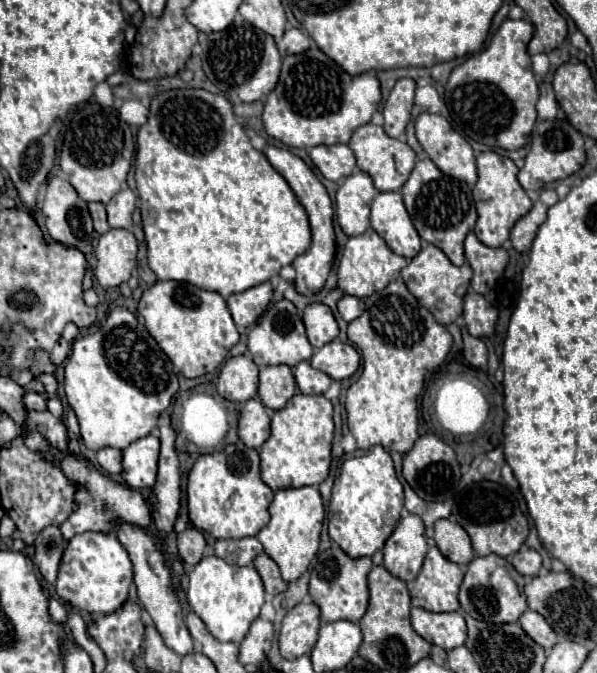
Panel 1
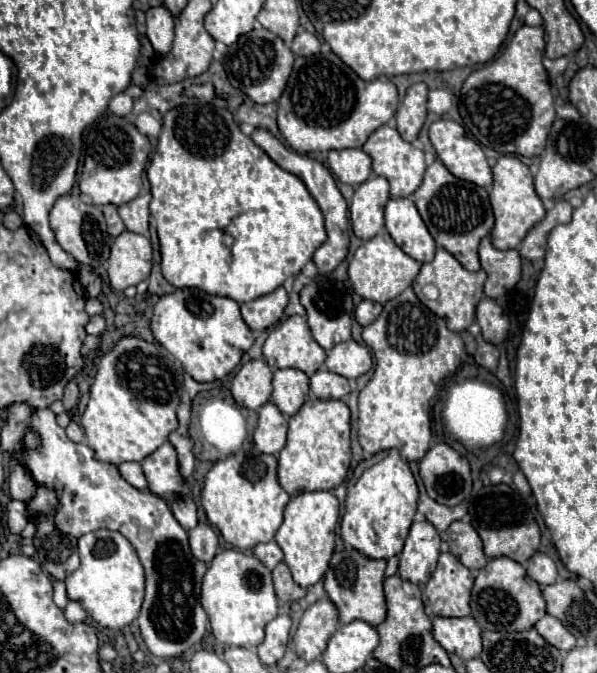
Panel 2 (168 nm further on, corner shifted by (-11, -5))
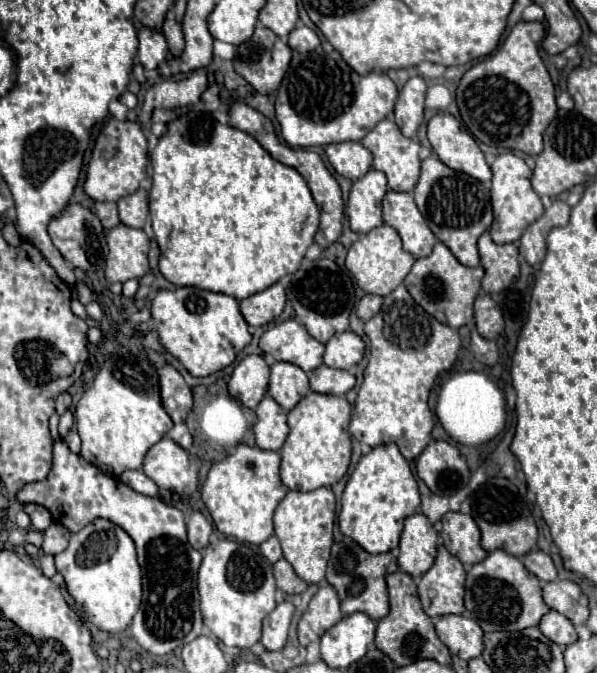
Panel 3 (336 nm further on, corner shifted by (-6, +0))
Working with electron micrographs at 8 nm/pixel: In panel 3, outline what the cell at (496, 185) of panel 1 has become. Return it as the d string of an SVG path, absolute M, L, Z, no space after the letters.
M512 151L502 153L496 157L496 161L492 163L492 209L494 209L494 223L490 229L490 235L494 239L494 243L514 243L522 237L522 231L534 223L542 213L542 201L536 195L536 191L530 185L530 177L532 177L532 169L524 163L522 157L514 155Z

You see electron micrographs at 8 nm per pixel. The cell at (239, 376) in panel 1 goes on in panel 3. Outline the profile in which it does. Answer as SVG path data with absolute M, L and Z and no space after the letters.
M248 355L244 357L230 381L228 381L228 391L234 399L244 403L250 409L256 409L256 405L264 399L264 393L268 389L268 373L270 367L262 359L262 355Z

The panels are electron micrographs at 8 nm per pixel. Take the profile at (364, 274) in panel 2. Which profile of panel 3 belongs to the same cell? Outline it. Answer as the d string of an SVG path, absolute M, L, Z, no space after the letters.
M382 225L382 227L372 229L370 233L360 235L360 239L356 243L352 243L352 247L348 249L348 255L346 255L346 269L356 277L358 285L366 293L384 297L404 281L404 277L410 273L414 261L416 261L416 257L402 249L402 239L400 239L398 231L392 229L390 225Z

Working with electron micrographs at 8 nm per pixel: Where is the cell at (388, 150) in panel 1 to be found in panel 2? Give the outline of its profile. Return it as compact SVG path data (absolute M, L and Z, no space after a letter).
M389 126L377 128L369 136L369 140L365 142L363 152L369 154L373 160L373 172L377 176L383 176L389 180L391 196L411 196L421 186L421 180L423 180L423 174L427 168L425 166L425 152L417 150L415 146L405 142L395 128L389 128Z

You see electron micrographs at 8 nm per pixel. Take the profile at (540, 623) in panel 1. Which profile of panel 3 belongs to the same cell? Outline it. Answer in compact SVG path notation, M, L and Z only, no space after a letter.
M550 611L546 613L540 623L538 623L538 629L554 643L566 647L570 643L574 643L578 639L576 635L576 629L574 625L570 623L570 619L566 619L564 615L560 615L558 611Z

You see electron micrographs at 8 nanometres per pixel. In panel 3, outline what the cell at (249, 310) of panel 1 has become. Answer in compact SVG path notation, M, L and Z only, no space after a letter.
M274 283L272 287L242 299L240 313L244 315L248 325L262 327L262 325L274 321L284 311L284 305L286 305L284 287L282 287L282 283Z

